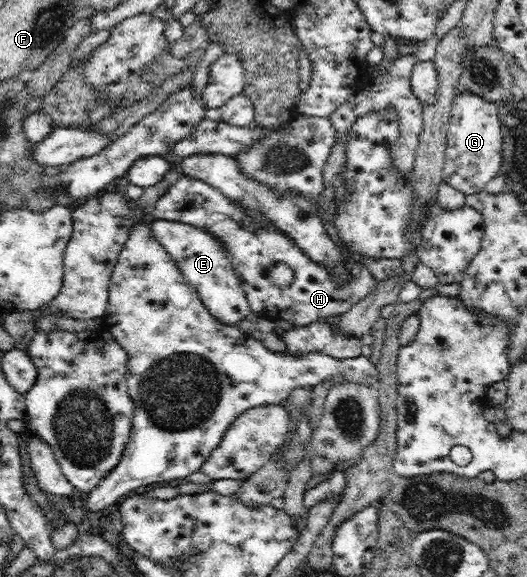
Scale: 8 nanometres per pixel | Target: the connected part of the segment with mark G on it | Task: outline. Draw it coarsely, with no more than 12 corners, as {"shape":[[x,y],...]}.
{"shape":[[456,94],[444,182],[481,192],[503,168],[499,105]]}

